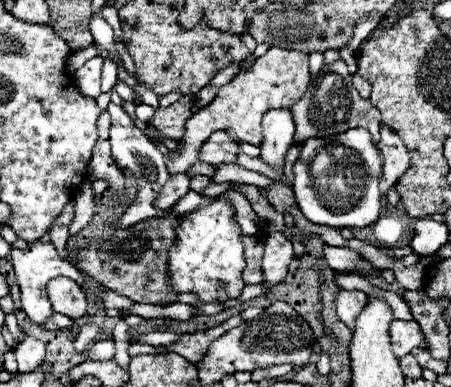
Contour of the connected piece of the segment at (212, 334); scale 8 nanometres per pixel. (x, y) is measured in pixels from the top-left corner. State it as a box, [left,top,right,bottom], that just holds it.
[161,314,243,364]

